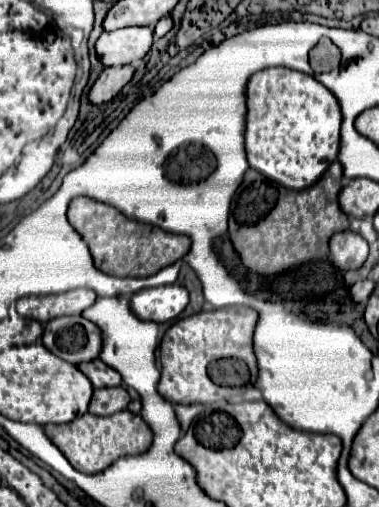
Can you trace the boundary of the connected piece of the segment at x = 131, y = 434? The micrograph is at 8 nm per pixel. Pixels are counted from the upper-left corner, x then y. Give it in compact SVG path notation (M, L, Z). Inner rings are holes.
M129 410L117 412L113 416L105 416L105 418L93 416L87 412L69 424L47 424L45 434L65 454L69 464L83 474L103 472L117 458L143 454L151 446L151 428L143 422L139 414L131 414Z

